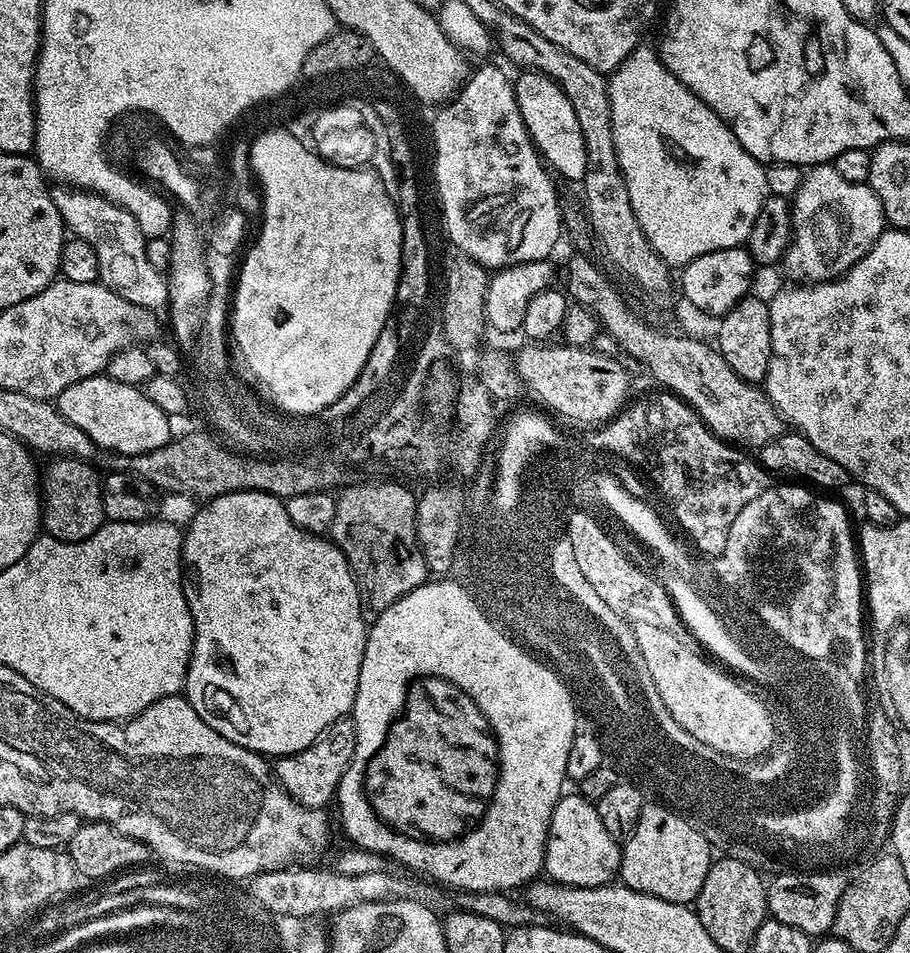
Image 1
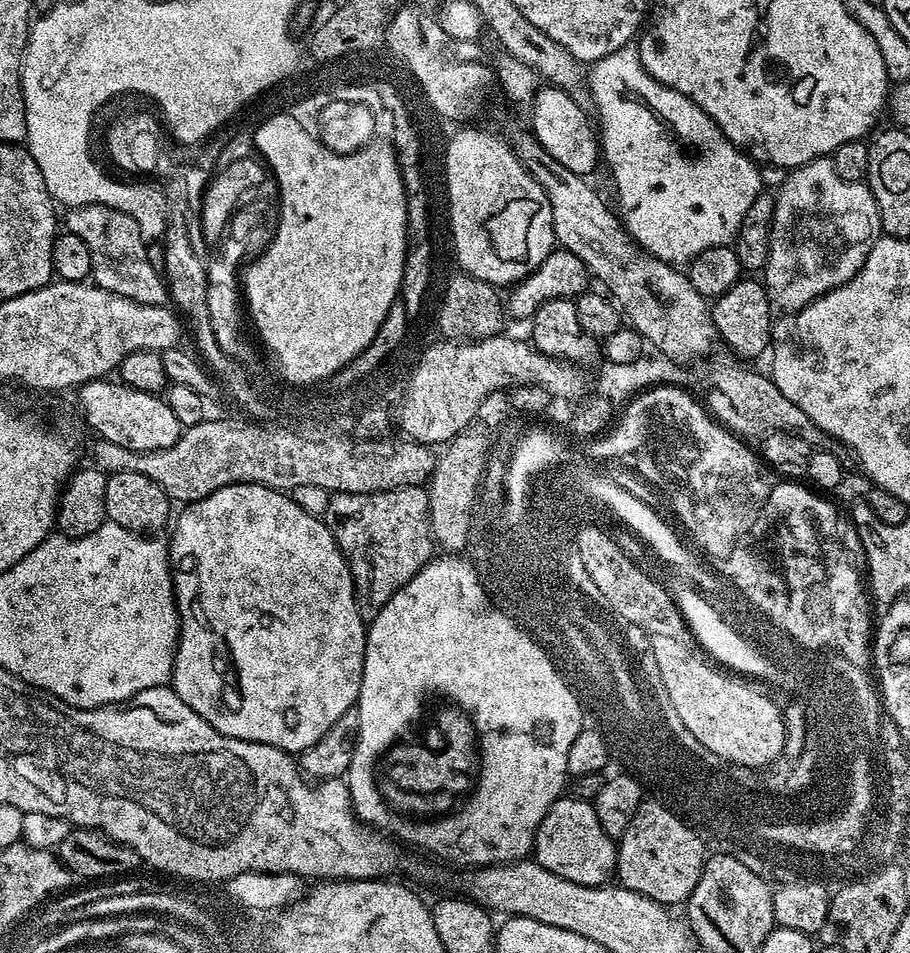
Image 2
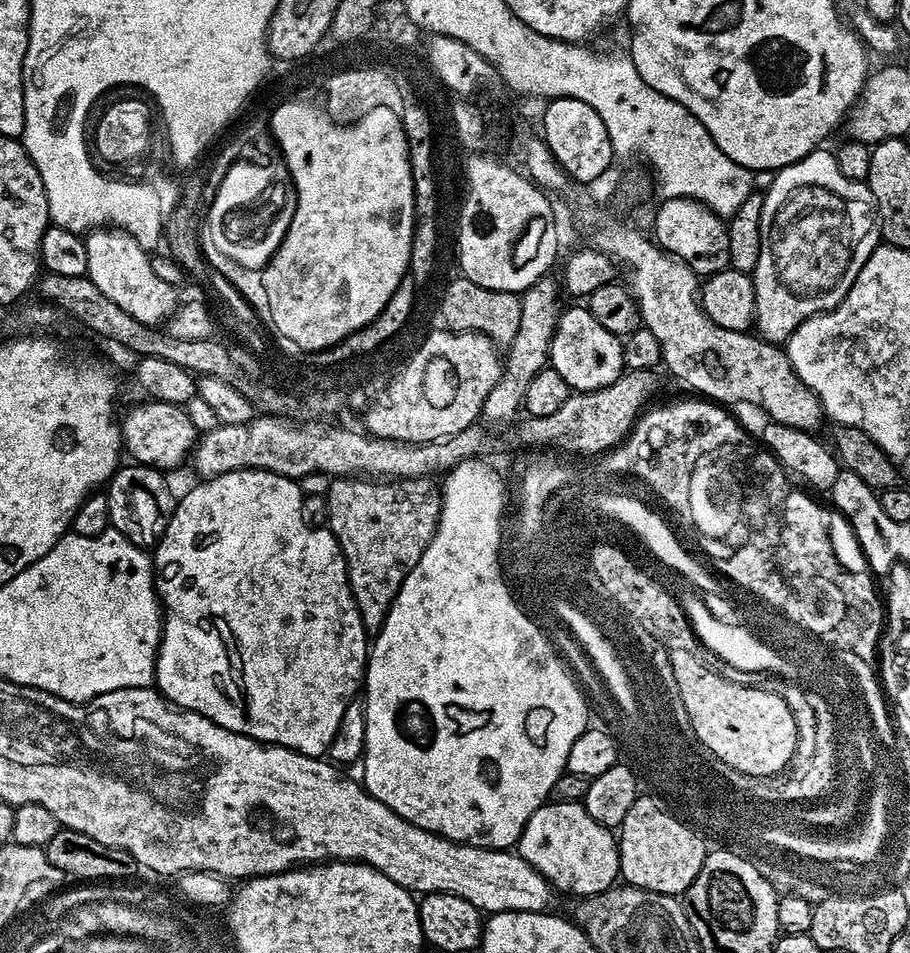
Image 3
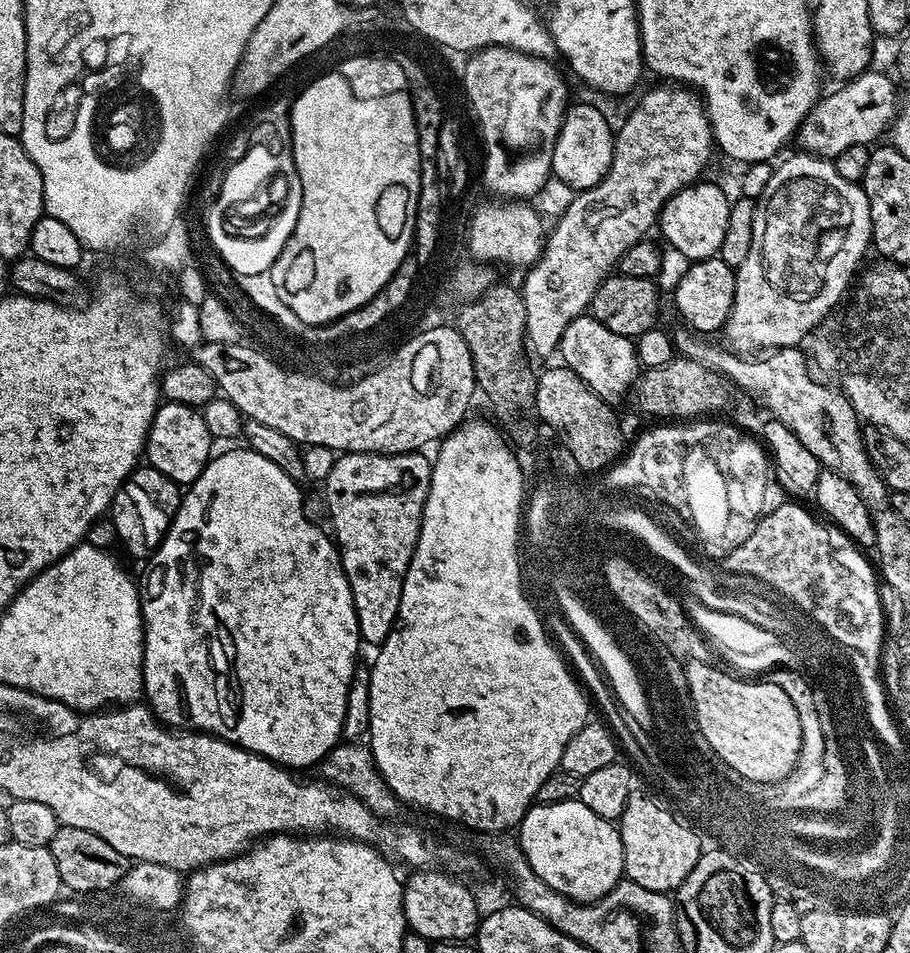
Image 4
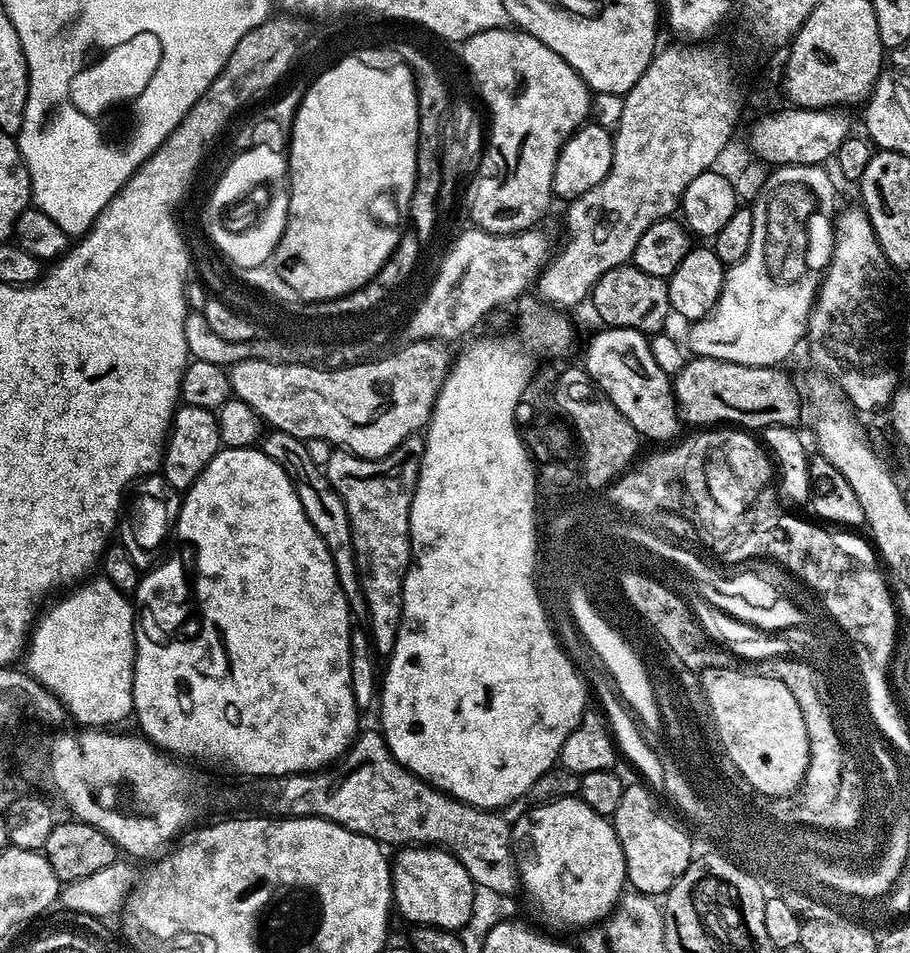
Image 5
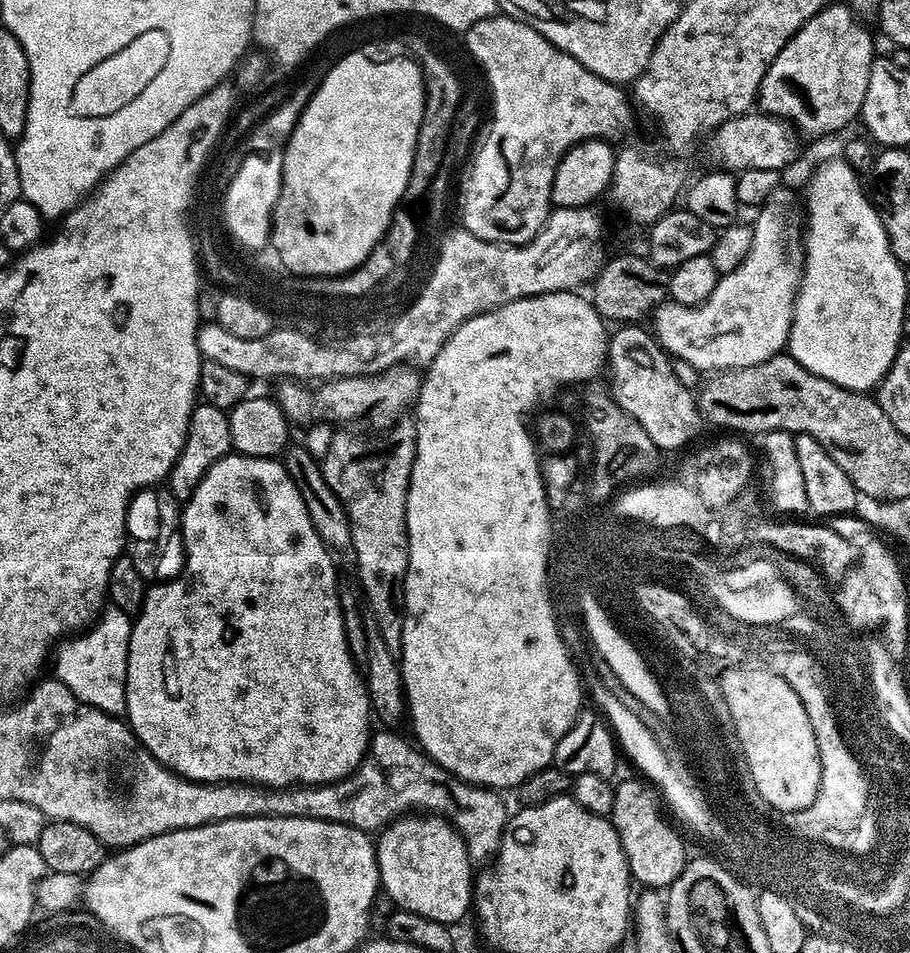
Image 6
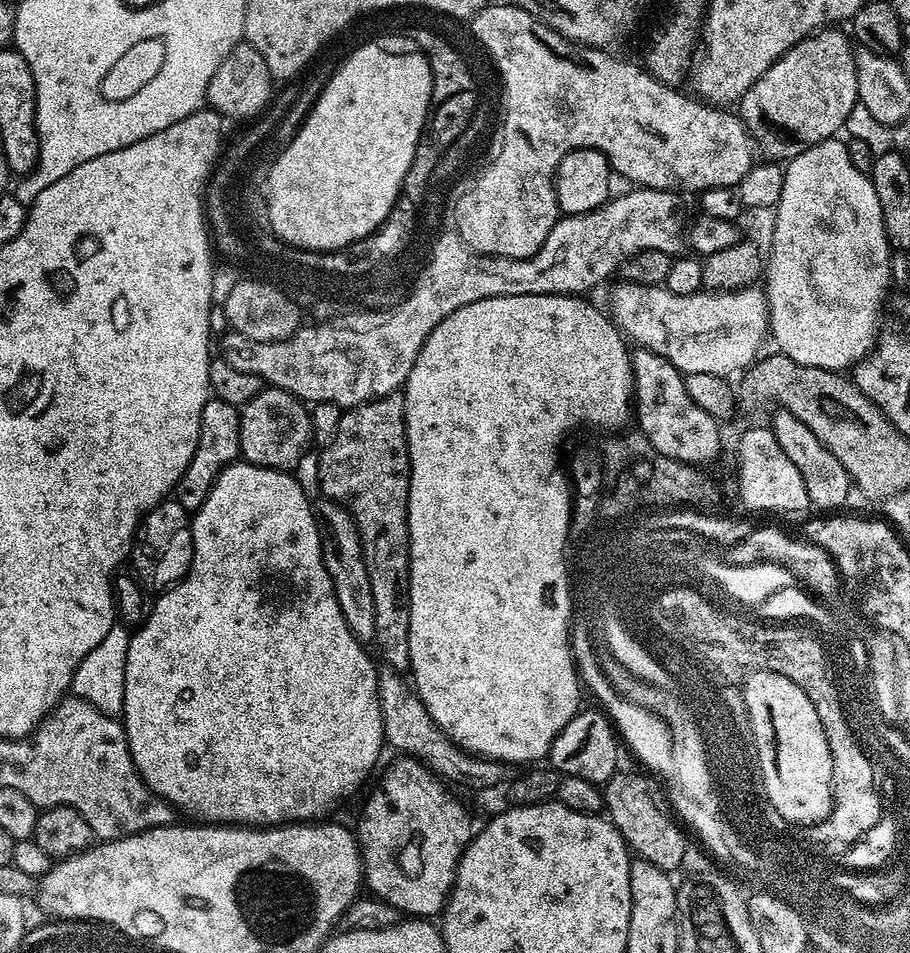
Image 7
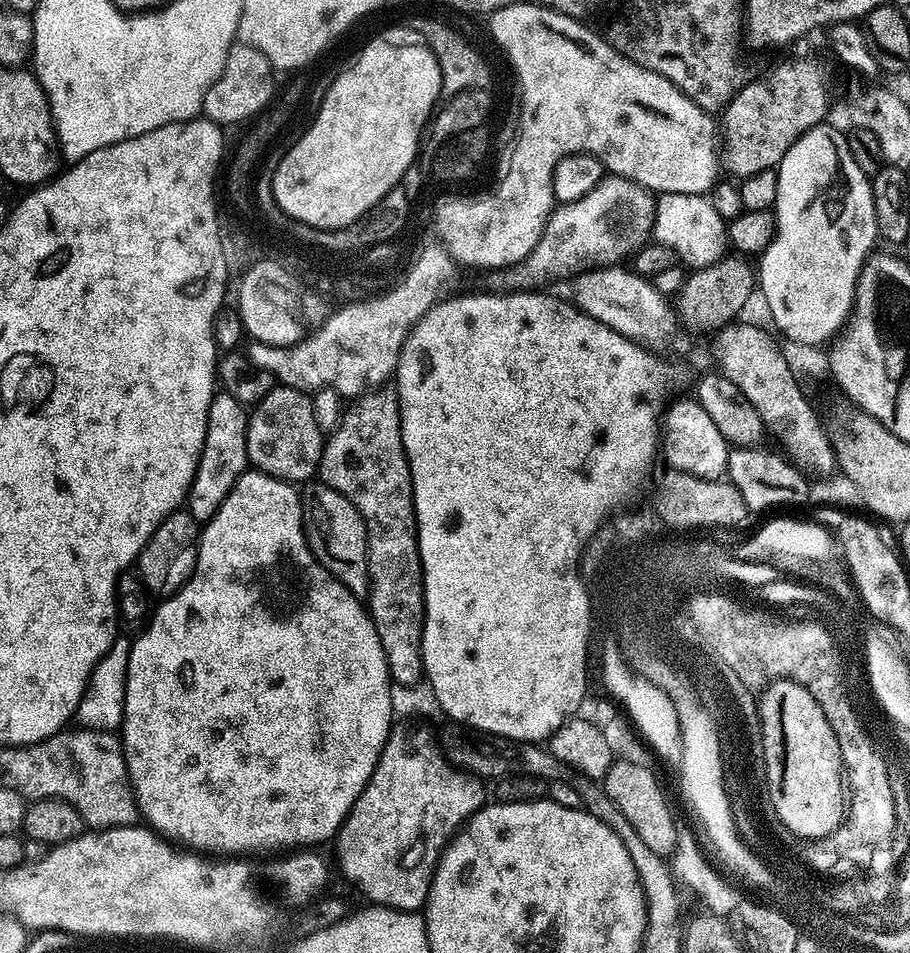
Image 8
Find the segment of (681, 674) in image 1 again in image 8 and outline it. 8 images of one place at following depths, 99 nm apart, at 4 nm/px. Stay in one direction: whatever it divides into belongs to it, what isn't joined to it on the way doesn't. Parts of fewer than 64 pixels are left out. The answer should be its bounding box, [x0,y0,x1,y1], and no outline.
[759,680,846,840]

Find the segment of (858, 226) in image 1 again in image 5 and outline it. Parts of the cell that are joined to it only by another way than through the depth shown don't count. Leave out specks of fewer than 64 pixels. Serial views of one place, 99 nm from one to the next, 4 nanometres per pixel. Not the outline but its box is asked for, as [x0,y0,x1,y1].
[686,164,841,368]

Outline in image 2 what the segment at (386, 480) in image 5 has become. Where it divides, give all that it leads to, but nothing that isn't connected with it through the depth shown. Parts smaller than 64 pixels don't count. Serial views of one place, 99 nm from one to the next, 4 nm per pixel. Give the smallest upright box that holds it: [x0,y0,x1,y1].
[322,487,434,622]

